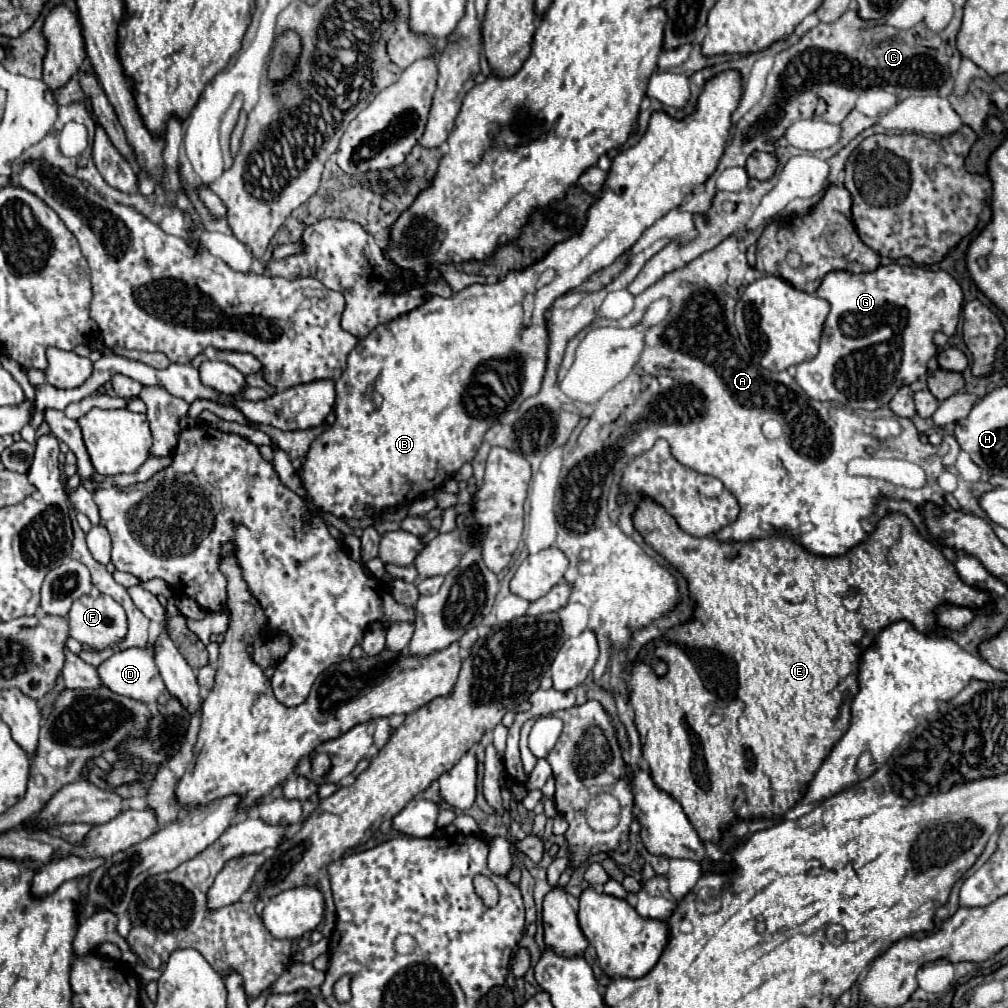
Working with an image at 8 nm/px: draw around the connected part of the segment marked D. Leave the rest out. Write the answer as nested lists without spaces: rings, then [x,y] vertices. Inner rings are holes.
[[[126,649],[114,653],[98,667],[98,677],[112,693],[156,703],[164,693],[164,681],[150,649]]]

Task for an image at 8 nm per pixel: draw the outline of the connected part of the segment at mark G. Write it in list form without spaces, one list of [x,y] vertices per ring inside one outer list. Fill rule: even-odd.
[[[890,263],[890,265],[880,265],[876,271],[872,273],[848,273],[848,271],[832,271],[824,277],[822,285],[818,287],[816,295],[820,299],[826,299],[830,303],[830,313],[828,313],[828,319],[824,323],[824,331],[822,331],[822,341],[820,341],[820,351],[814,359],[810,361],[804,361],[800,363],[796,369],[796,383],[806,391],[806,395],[812,395],[812,399],[816,401],[836,401],[836,403],[842,403],[846,407],[852,407],[852,409],[878,409],[882,405],[888,405],[890,399],[896,395],[896,391],[902,387],[902,385],[910,385],[914,383],[918,377],[922,377],[926,373],[926,363],[936,355],[936,345],[932,343],[932,335],[936,331],[942,331],[944,335],[954,335],[956,331],[956,325],[960,321],[960,311],[962,311],[962,301],[964,301],[964,295],[962,295],[962,289],[960,285],[956,283],[956,279],[952,275],[948,275],[946,271],[932,271],[932,269],[922,269],[922,267],[902,267],[902,265],[896,265],[896,263]]]

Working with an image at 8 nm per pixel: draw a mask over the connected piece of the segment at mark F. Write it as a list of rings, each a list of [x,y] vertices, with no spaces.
[[[86,595],[76,599],[68,613],[68,621],[70,621],[70,637],[80,641],[82,645],[88,645],[92,651],[104,651],[108,647],[116,649],[128,631],[126,611],[122,611],[122,605],[110,599],[108,595],[96,595],[96,597]]]

